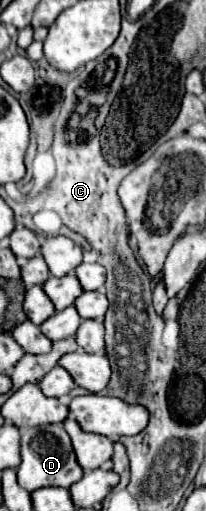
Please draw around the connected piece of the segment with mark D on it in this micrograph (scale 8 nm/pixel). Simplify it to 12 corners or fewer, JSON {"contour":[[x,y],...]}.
{"contour":[[63,424],[21,430],[19,484],[81,480]]}

